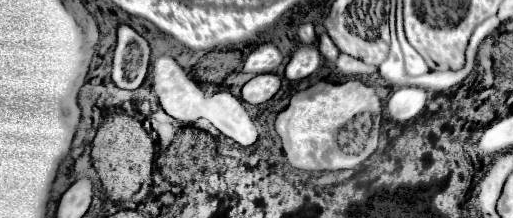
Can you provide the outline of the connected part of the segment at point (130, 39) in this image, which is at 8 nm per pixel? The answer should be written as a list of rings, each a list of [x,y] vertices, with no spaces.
[[[121,24],[117,30],[117,48],[113,56],[113,84],[125,90],[143,86],[149,70],[149,44],[131,26]]]

